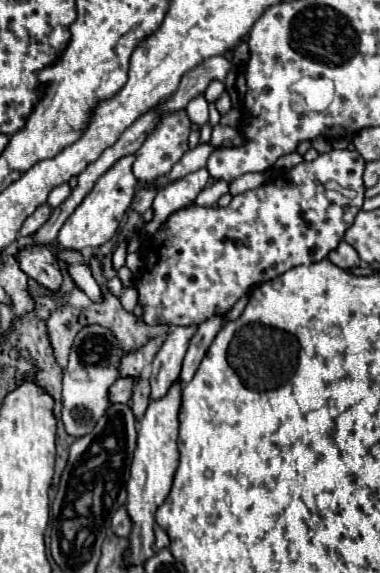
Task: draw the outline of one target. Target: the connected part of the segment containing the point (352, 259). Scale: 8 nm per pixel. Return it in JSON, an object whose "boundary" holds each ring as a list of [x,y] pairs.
{"boundary":[[[346,241],[338,243],[338,247],[336,247],[334,251],[330,251],[328,259],[330,259],[334,265],[342,267],[342,269],[352,269],[352,267],[358,267],[358,265],[360,265],[358,253],[356,253]]]}

